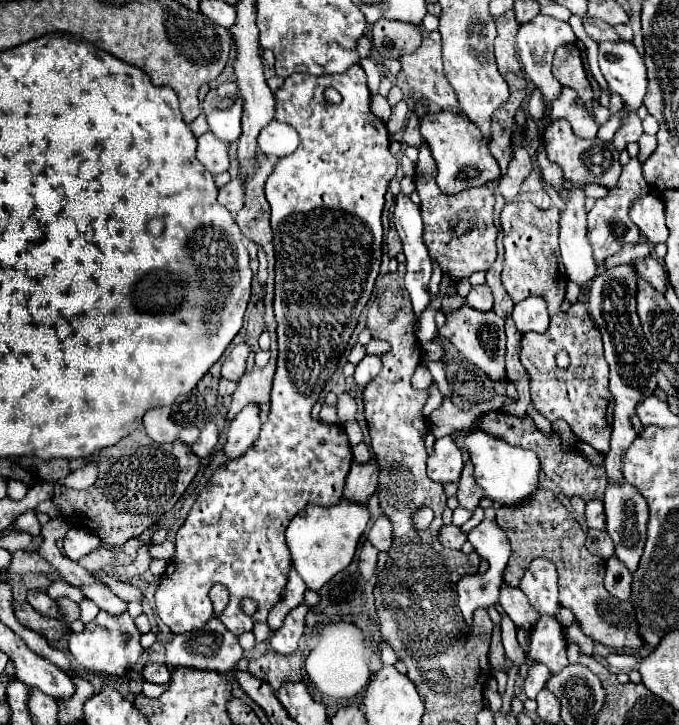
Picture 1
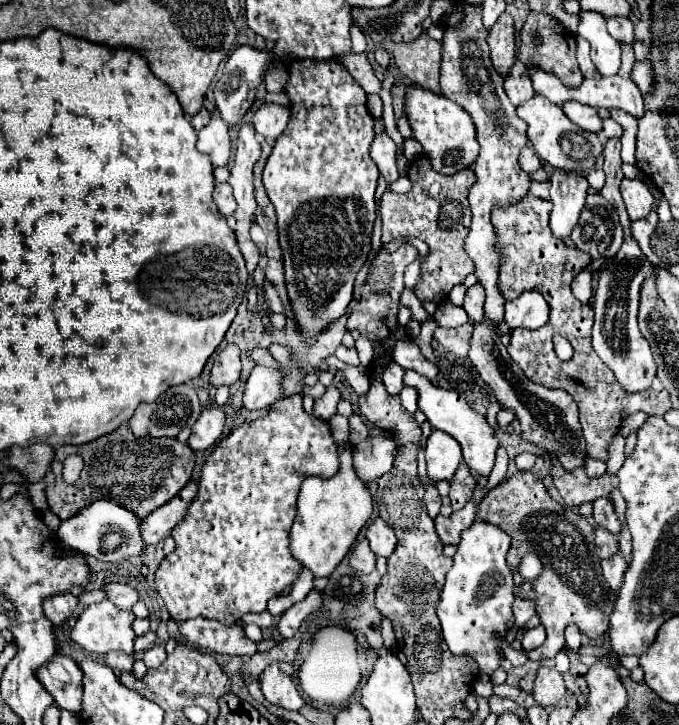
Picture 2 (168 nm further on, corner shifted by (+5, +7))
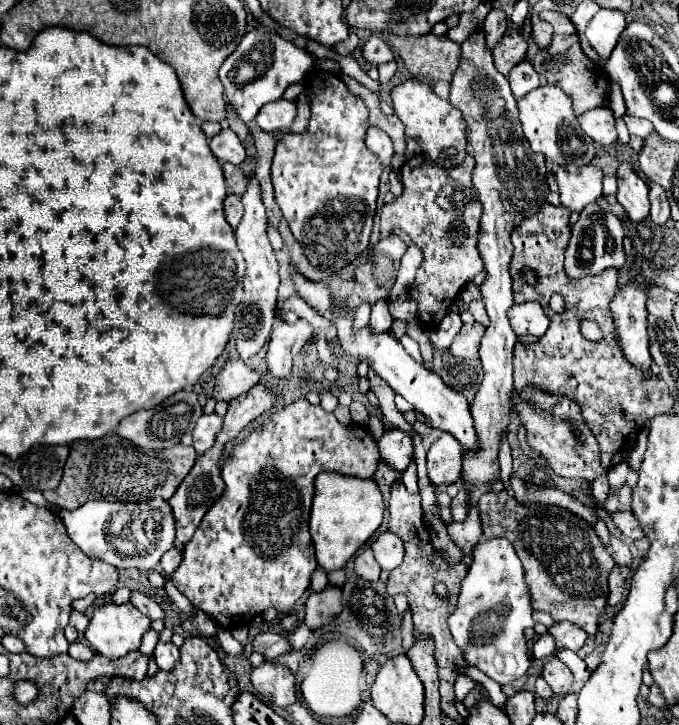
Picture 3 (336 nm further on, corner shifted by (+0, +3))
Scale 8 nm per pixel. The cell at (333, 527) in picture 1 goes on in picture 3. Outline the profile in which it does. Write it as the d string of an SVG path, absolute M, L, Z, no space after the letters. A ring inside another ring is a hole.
M322 472L316 478L316 492L310 516L310 534L316 548L316 560L326 572L344 568L356 550L380 528L384 500L378 484L370 478L344 476L340 472Z

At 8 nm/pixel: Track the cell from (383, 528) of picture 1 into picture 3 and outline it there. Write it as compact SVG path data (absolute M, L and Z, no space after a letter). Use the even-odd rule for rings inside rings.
M390 530L380 534L374 540L372 550L374 550L374 556L376 556L378 564L382 566L382 570L388 570L388 572L394 570L402 562L402 556L404 556L402 540L394 532L390 532Z

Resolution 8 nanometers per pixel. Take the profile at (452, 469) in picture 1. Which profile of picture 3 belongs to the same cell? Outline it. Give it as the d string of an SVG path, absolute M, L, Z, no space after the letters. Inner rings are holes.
M442 434L428 450L428 476L434 486L448 486L460 478L462 446L452 434Z

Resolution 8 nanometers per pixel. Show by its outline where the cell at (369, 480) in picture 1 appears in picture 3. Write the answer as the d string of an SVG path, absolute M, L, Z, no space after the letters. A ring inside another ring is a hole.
M392 428L386 430L384 436L378 440L380 456L394 468L406 470L408 464L414 460L414 440L404 430Z

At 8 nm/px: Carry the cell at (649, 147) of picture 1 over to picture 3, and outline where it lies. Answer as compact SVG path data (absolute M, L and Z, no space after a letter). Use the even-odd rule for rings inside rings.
M611 83L609 107L614 113L615 118L623 117L626 111L624 98L617 84Z

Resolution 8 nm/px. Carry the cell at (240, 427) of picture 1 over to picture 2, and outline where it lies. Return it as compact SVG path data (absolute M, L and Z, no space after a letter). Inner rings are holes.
M253 368L251 376L245 382L243 408L245 410L263 410L281 398L281 374L273 368Z

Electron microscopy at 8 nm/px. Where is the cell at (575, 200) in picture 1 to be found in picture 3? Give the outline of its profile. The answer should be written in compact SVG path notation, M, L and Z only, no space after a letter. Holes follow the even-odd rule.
M560 166L556 180L560 186L560 200L572 212L582 212L586 204L602 194L602 170L598 166Z

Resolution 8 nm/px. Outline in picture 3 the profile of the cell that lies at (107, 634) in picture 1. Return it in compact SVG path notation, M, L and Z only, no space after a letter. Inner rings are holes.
M106 602L98 608L94 608L92 618L90 618L90 626L84 632L84 638L88 640L90 648L116 660L126 656L132 650L140 648L140 638L144 632L150 630L150 618L146 618L140 610L136 610L130 602L126 604L114 604L114 602Z

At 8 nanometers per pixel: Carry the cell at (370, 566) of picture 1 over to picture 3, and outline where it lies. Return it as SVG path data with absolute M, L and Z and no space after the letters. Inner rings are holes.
M370 548L362 550L358 556L356 556L356 562L354 562L354 570L358 576L362 576L364 580L370 580L370 582L376 582L378 576L380 576L380 566L378 562L374 560L374 554Z

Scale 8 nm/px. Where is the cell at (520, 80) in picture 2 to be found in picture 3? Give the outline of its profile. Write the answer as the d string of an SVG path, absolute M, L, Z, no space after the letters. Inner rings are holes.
M522 60L520 64L516 64L510 70L508 80L510 80L510 86L512 86L514 98L522 98L524 94L528 94L530 90L540 86L540 76L528 60Z

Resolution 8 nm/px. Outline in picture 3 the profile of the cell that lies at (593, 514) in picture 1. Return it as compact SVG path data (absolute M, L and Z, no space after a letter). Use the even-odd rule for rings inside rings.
M614 512L612 520L616 522L616 526L626 534L628 540L638 540L644 538L644 530L640 526L640 522L636 520L636 516L632 516L632 512Z

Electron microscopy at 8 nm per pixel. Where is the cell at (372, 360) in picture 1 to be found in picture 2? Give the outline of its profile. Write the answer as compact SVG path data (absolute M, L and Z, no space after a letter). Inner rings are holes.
M359 336L357 342L355 342L355 348L359 352L359 360L361 364L367 368L371 364L371 358L373 358L373 344L369 342L367 336Z

